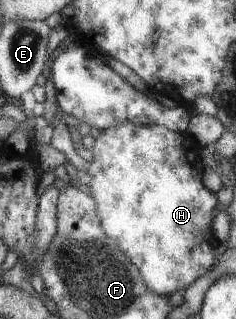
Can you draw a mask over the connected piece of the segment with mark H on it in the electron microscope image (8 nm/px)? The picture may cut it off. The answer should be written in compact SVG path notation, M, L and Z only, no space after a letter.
M124 122L119 126L108 126L94 134L94 142L91 147L93 157L86 162L85 173L90 176L90 194L95 201L99 224L106 232L108 238L115 241L123 254L131 261L132 265L138 268L143 284L152 292L158 295L169 296L173 291L183 290L191 281L206 273L207 269L213 264L219 253L219 245L215 242L211 232L212 208L217 203L216 195L201 182L200 176L203 170L203 163L199 154L202 146L188 133L170 131L168 128L159 125L134 125Z

